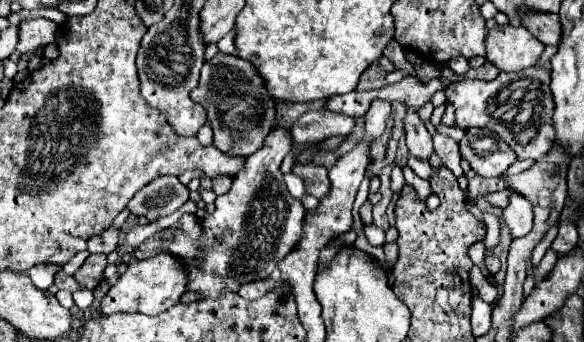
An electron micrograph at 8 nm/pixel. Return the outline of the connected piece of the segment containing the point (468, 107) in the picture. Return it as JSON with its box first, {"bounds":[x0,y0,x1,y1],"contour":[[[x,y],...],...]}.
{"bounds":[446,46,554,128],"contour":[[[548,46],[548,50],[544,52],[544,56],[540,58],[538,66],[532,68],[532,70],[500,72],[498,78],[494,78],[494,80],[490,80],[490,82],[484,82],[484,80],[462,80],[462,82],[458,82],[458,84],[452,84],[452,86],[446,90],[446,98],[448,98],[448,102],[454,104],[454,108],[456,108],[456,124],[458,124],[460,128],[483,128],[490,126],[492,122],[496,122],[490,114],[486,114],[488,102],[490,102],[492,98],[496,98],[496,94],[498,94],[502,88],[506,88],[508,84],[512,84],[512,82],[516,82],[516,80],[522,80],[522,78],[532,78],[532,80],[538,78],[542,84],[548,84],[548,82],[550,82],[550,68],[548,68],[546,64],[550,64],[550,56],[552,56],[552,54],[554,54],[554,46]]]}

